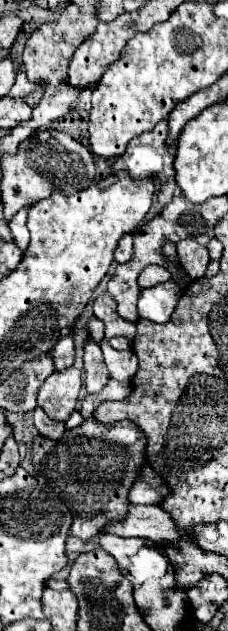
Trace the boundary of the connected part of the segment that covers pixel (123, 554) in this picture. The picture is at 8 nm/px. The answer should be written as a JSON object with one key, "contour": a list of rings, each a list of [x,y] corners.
{"contour":[[[101,534],[101,536],[97,536],[97,540],[99,540],[97,546],[107,550],[119,562],[119,566],[123,570],[129,566],[129,554],[133,554],[133,550],[129,550],[127,544],[137,538],[121,538],[121,536],[113,536],[113,534]]]}

